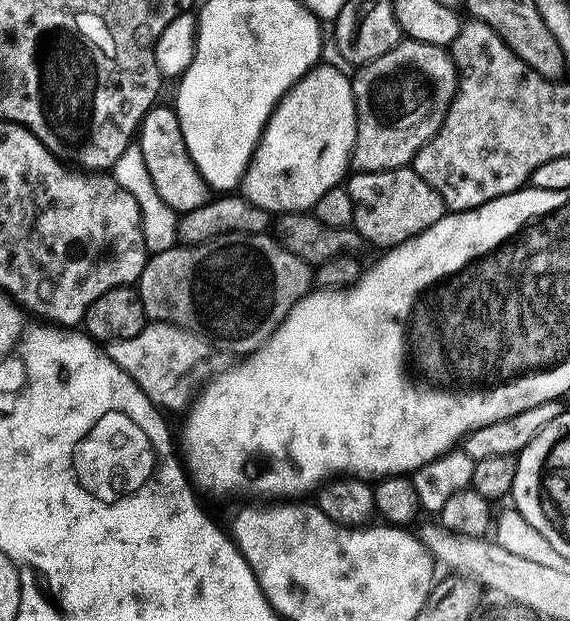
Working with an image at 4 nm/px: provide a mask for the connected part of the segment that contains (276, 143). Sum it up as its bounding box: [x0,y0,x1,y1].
[241,63,358,214]

